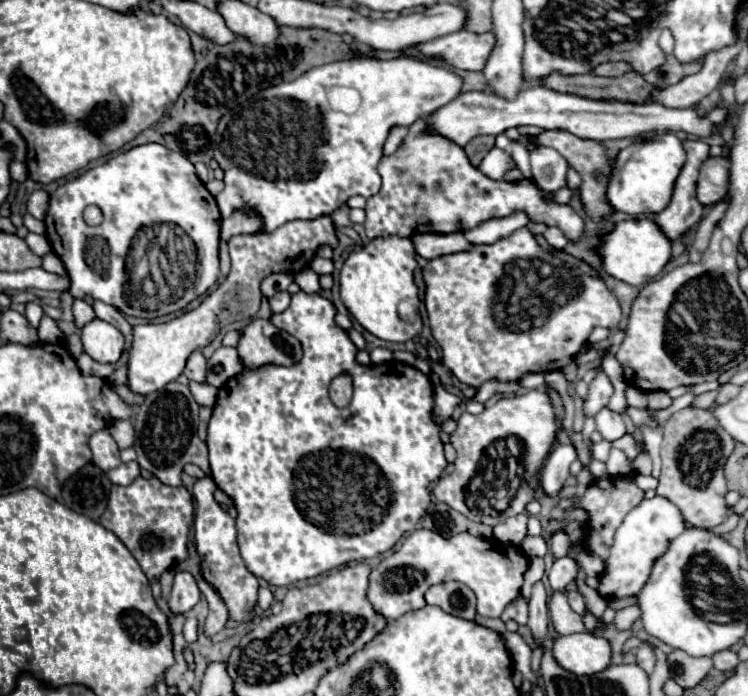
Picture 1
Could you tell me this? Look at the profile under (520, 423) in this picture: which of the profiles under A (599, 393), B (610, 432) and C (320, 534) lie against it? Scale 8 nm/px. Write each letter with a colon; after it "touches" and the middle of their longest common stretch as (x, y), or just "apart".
A: apart
B: apart
C: touches (435, 482)

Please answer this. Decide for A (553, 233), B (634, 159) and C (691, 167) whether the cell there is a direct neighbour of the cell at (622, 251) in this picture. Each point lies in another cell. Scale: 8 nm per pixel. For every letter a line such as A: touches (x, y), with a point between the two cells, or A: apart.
A: apart
B: touches (641, 216)
C: touches (663, 231)

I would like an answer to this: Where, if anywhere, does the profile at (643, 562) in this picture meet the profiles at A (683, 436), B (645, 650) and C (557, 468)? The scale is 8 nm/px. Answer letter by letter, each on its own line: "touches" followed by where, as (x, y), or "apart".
A: touches (675, 506)
B: apart
C: apart

